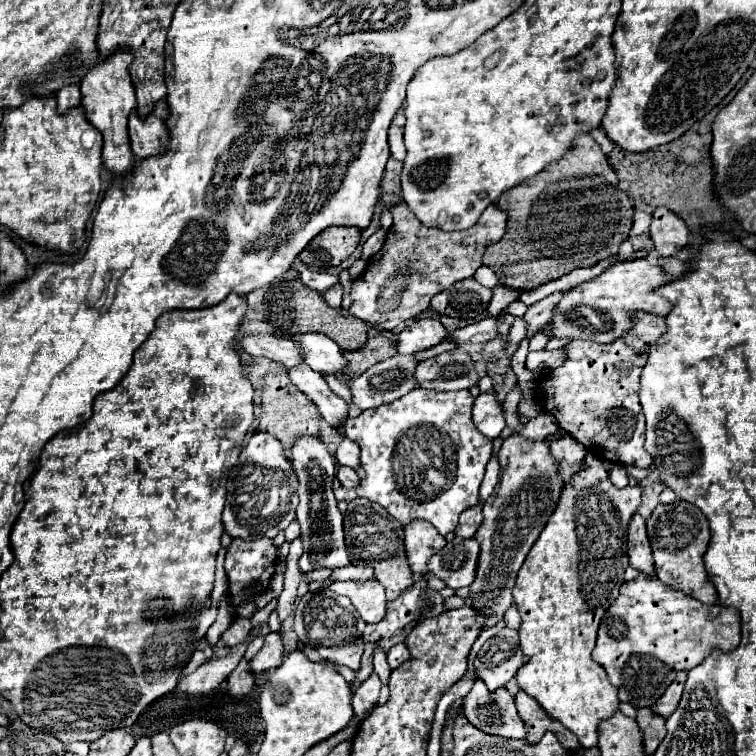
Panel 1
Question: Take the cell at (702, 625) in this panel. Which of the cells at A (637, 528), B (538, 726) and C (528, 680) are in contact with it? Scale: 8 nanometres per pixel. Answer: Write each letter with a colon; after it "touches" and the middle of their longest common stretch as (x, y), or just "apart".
A: touches (645, 575)
B: apart
C: touches (595, 643)

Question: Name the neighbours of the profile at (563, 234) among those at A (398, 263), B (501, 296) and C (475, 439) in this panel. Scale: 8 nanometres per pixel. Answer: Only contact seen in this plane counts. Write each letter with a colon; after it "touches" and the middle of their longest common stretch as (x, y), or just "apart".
A: touches (503, 233)
B: touches (510, 286)
C: apart

